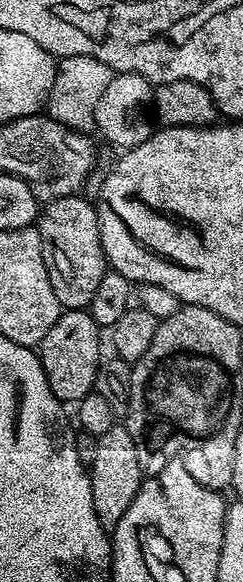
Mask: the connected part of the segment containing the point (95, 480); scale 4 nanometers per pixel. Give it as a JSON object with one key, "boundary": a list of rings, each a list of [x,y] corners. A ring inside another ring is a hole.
{"boundary":[[[122,423],[114,424],[97,439],[96,460],[88,467],[92,499],[96,507],[96,519],[100,519],[103,529],[113,531],[120,523],[120,519],[124,519],[124,511],[128,511],[132,499],[136,499],[138,488],[143,483],[143,454],[140,452],[140,446],[135,443],[125,424]]]}

